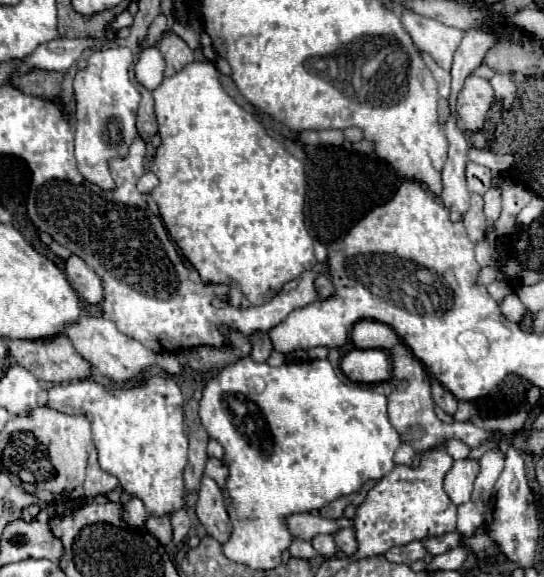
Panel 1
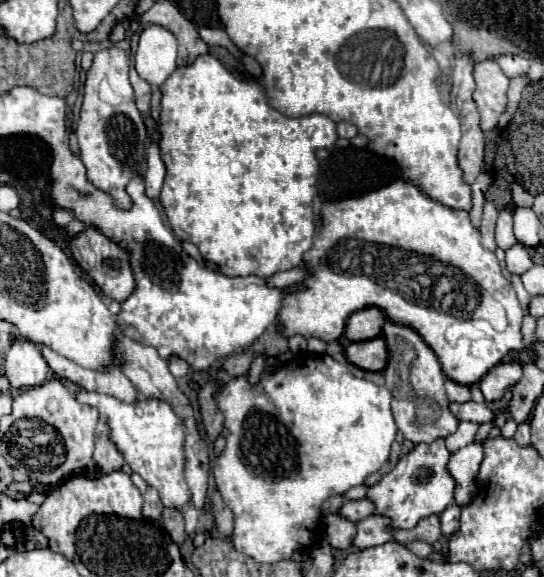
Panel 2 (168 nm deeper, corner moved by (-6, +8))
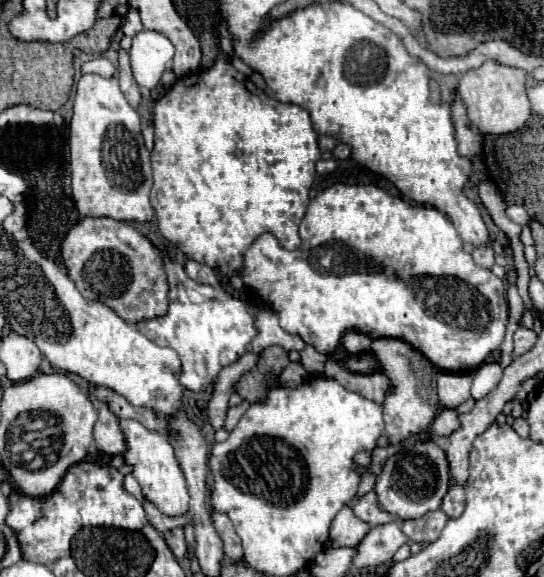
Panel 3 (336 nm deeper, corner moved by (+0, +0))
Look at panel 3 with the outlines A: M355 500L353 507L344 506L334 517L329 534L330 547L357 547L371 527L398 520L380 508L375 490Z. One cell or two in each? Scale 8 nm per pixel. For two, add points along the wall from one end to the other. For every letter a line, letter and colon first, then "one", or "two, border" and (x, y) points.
A: two, border (353, 507), (352, 511), (371, 526)

